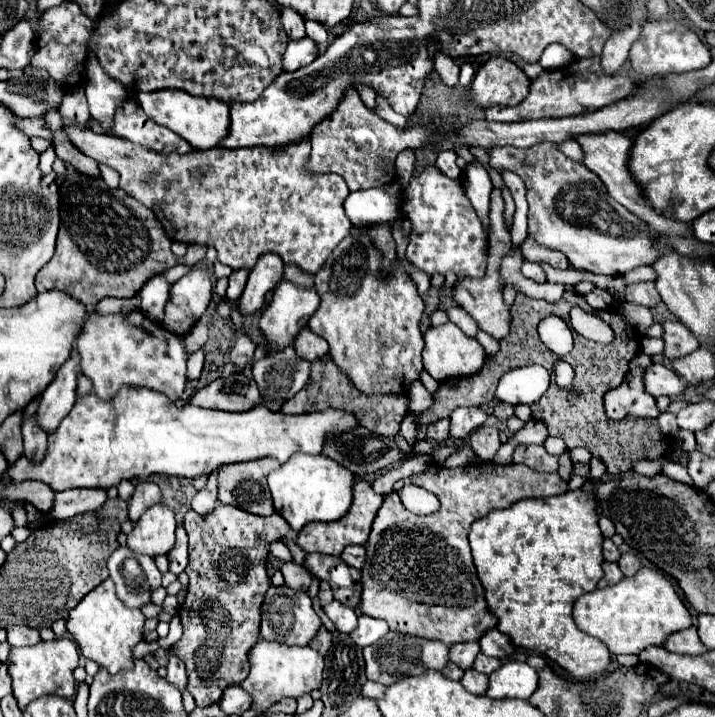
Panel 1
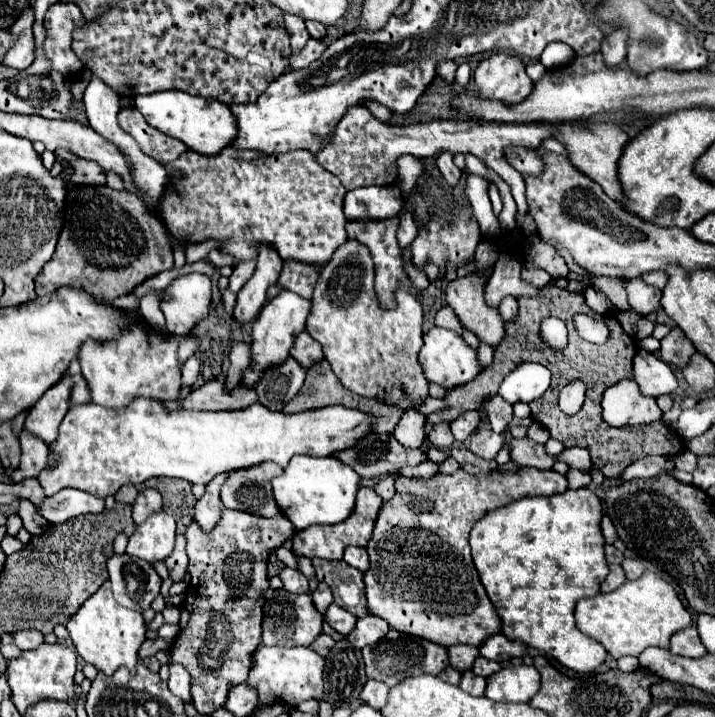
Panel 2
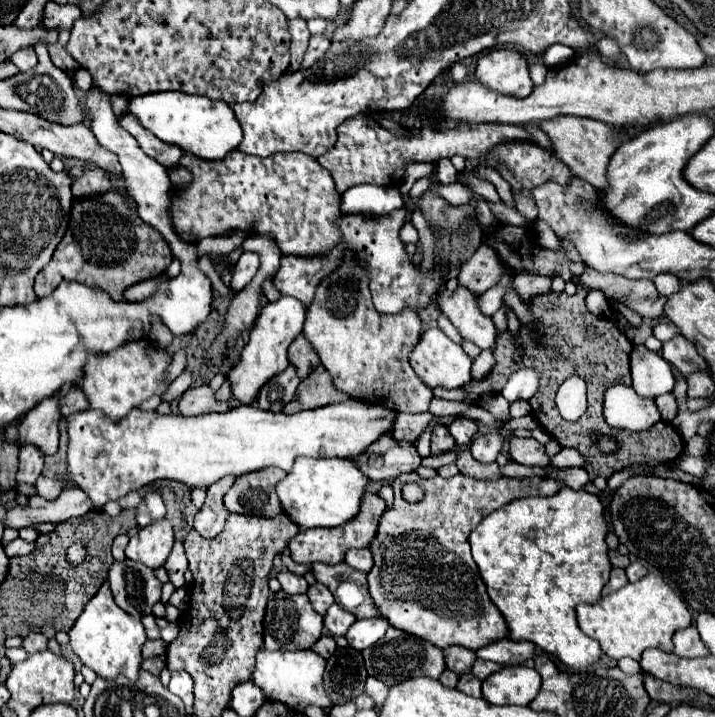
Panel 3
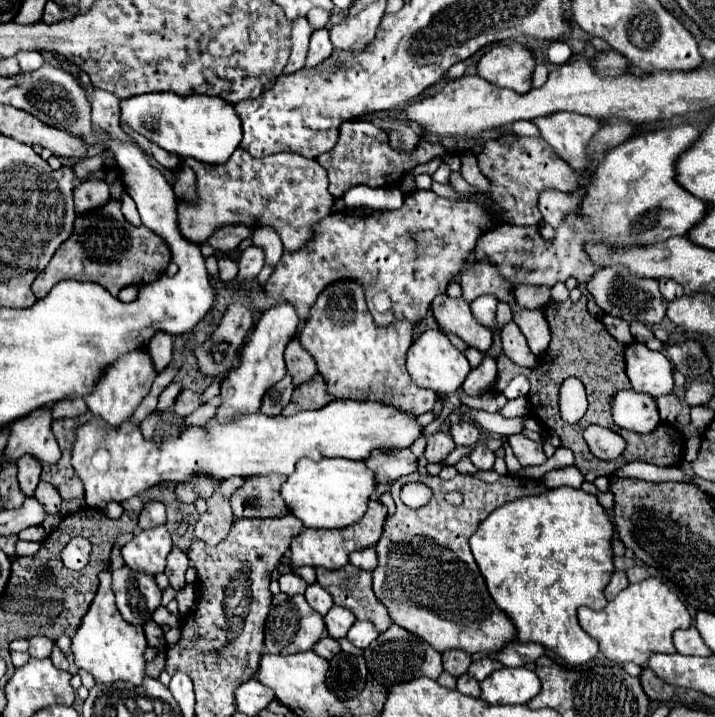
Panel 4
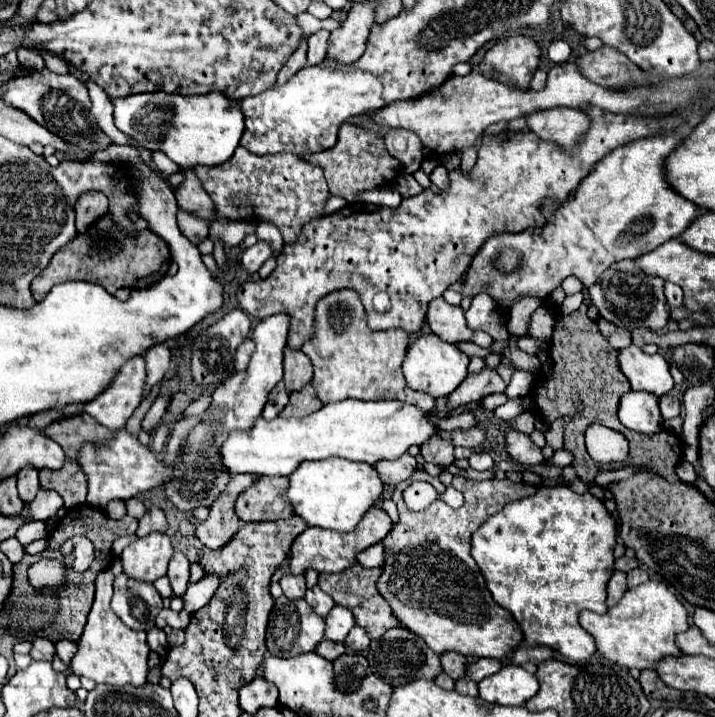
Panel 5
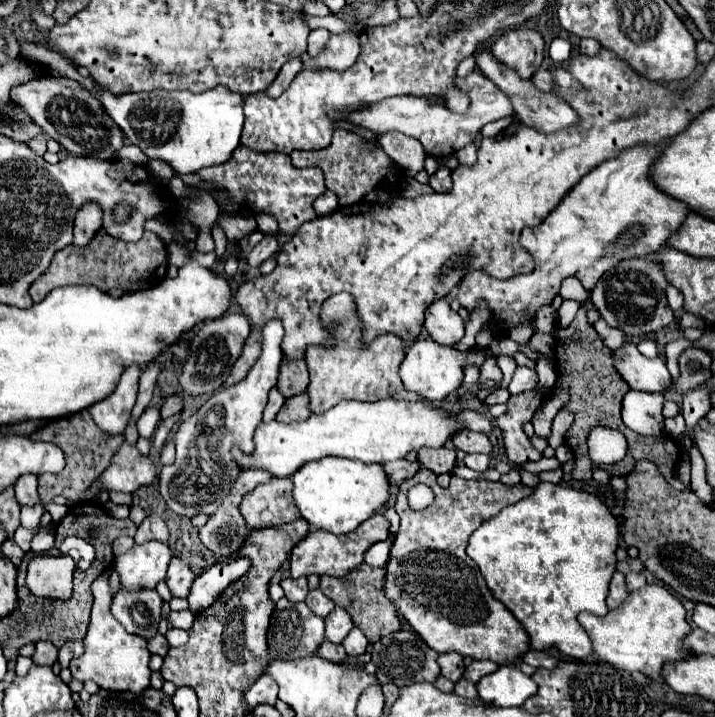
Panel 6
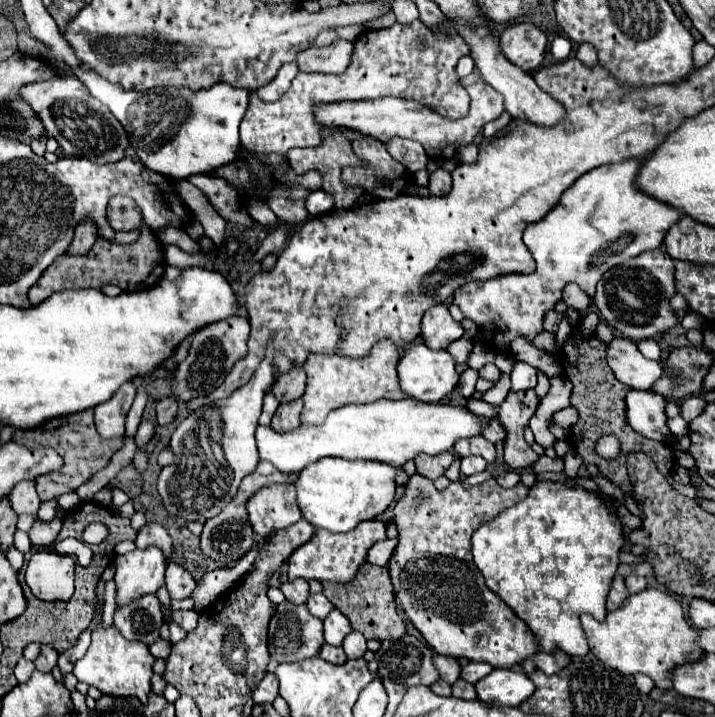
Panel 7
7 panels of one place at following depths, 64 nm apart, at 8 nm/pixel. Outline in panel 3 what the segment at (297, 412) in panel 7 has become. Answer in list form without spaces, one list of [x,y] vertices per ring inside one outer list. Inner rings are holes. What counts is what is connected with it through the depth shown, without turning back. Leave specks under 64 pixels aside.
[[[320,364],[318,368],[314,368],[298,386],[298,394],[294,396],[294,400],[290,404],[284,406],[286,414],[296,414],[302,410],[310,410],[310,408],[322,408],[334,402],[348,402],[354,400],[348,394],[342,394],[334,382],[330,380],[328,370]]]

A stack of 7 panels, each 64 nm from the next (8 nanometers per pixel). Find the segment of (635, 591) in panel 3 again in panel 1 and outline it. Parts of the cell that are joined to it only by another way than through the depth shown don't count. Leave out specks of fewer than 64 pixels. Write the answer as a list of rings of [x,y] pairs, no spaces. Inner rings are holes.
[[[644,566],[614,586],[582,594],[574,604],[574,622],[582,632],[600,638],[612,654],[640,654],[646,646],[660,646],[668,634],[690,628],[692,616],[670,580],[660,570]]]

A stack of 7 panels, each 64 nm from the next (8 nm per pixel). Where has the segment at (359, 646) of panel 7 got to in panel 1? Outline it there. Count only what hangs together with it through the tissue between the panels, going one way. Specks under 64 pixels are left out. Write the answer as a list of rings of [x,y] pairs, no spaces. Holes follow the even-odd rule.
[[[360,616],[358,618],[358,628],[350,636],[358,646],[364,648],[364,646],[370,646],[370,644],[378,642],[386,632],[388,632],[388,624],[384,620],[376,620],[376,618],[370,618],[370,616]]]

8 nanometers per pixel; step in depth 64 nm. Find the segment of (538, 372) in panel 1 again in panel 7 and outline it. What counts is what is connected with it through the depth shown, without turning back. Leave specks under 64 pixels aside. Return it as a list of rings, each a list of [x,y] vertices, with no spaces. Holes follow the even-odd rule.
[[[516,362],[512,368],[512,390],[528,390],[528,388],[536,388],[536,368],[530,368],[526,362]]]

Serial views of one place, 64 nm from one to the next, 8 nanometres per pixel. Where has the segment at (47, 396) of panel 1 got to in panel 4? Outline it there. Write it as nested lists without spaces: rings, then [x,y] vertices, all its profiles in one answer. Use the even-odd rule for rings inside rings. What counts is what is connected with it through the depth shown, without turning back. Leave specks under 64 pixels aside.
[[[42,406],[10,426],[10,440],[4,454],[18,460],[22,454],[34,454],[40,462],[54,464],[60,458],[60,448],[52,432],[52,410]]]

